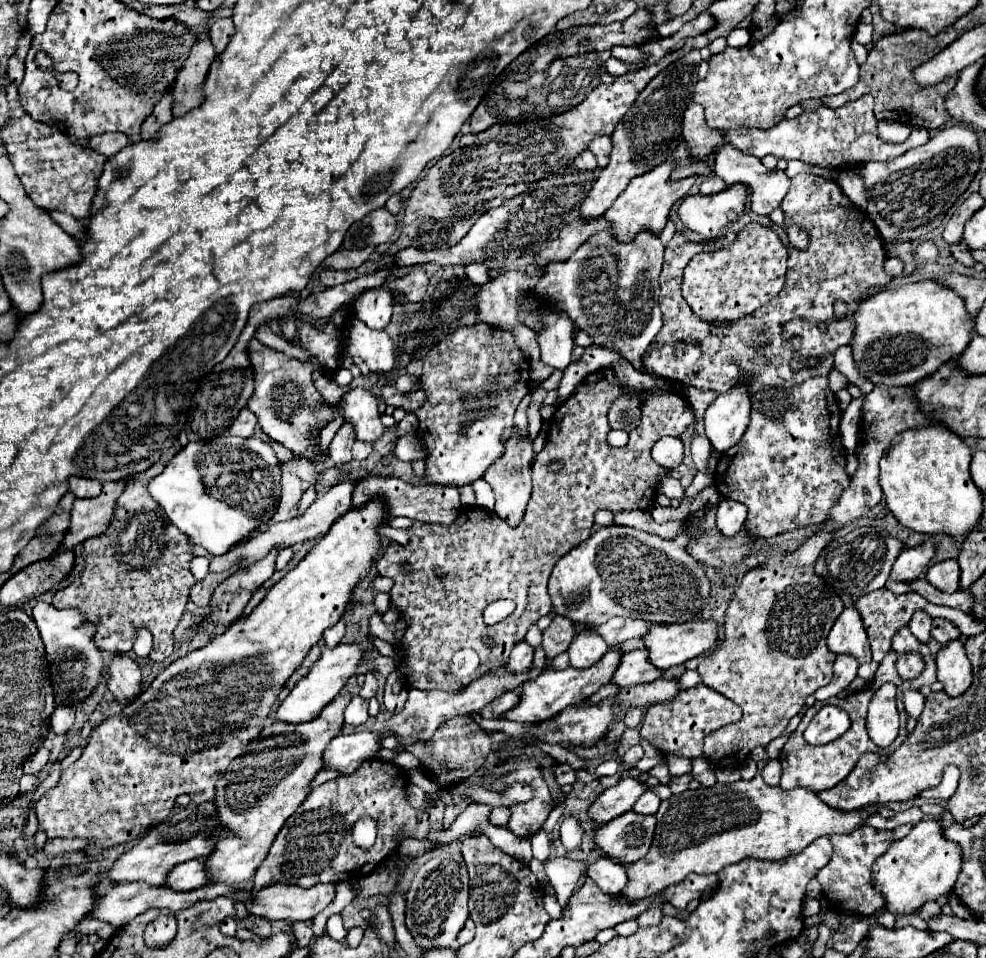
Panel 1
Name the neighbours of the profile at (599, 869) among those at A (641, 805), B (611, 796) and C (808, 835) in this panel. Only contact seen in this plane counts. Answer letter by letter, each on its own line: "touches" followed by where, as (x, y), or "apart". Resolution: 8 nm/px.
A: apart
B: apart
C: touches (627, 878)

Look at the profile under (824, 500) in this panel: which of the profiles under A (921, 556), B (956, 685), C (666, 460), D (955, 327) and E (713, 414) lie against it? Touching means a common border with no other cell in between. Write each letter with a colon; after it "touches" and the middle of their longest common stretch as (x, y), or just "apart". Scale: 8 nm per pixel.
A: apart
B: apart
C: apart
D: touches (853, 317)
E: touches (750, 412)

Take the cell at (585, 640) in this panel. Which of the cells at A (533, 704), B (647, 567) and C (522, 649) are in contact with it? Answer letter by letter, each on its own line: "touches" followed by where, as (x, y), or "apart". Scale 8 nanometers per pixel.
A: touches (592, 664)
B: touches (586, 625)
C: apart

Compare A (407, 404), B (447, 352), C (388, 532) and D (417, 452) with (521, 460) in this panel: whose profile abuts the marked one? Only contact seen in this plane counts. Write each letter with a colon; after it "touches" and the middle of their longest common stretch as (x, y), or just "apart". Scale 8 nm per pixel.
A: apart
B: touches (501, 455)
C: apart
D: apart

